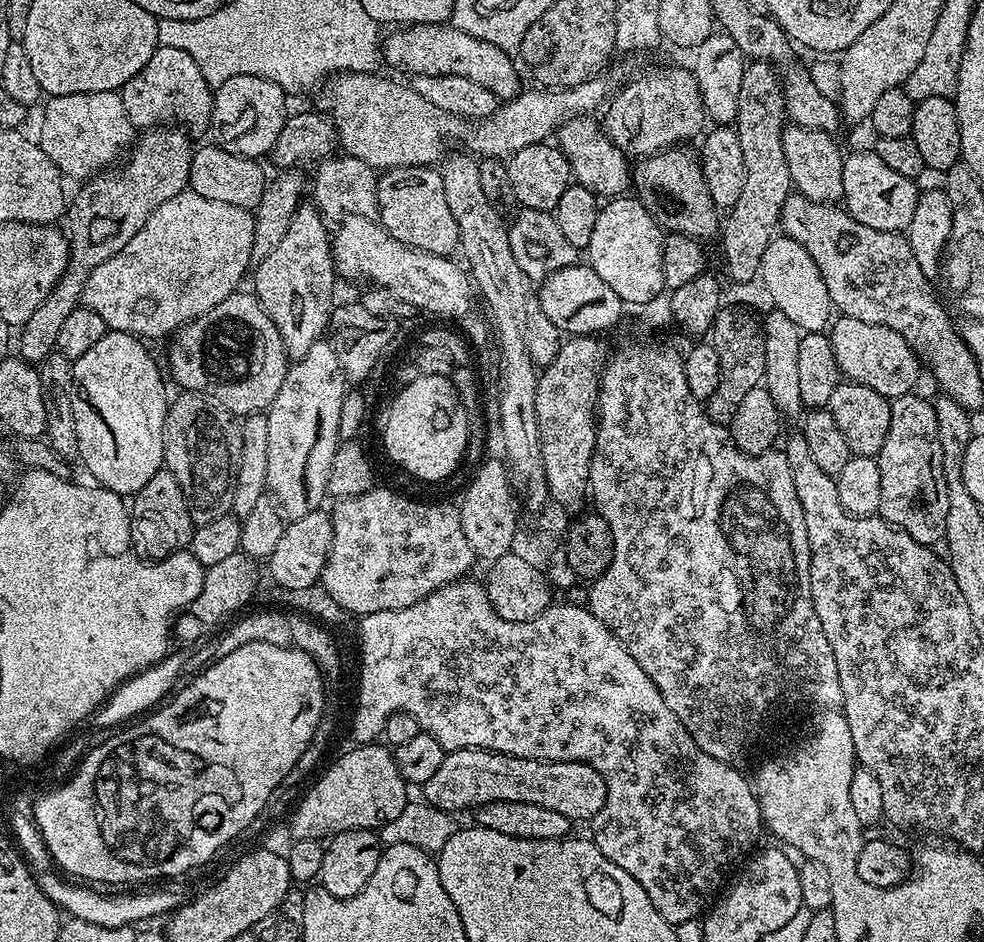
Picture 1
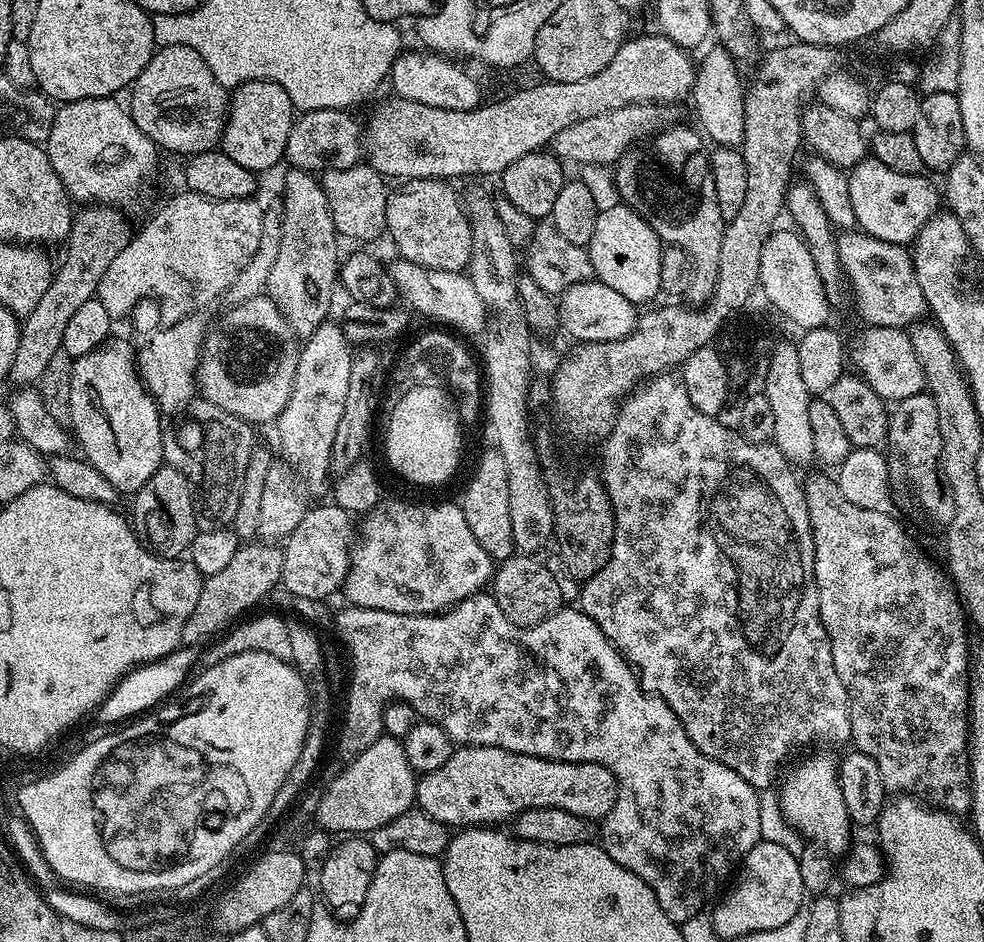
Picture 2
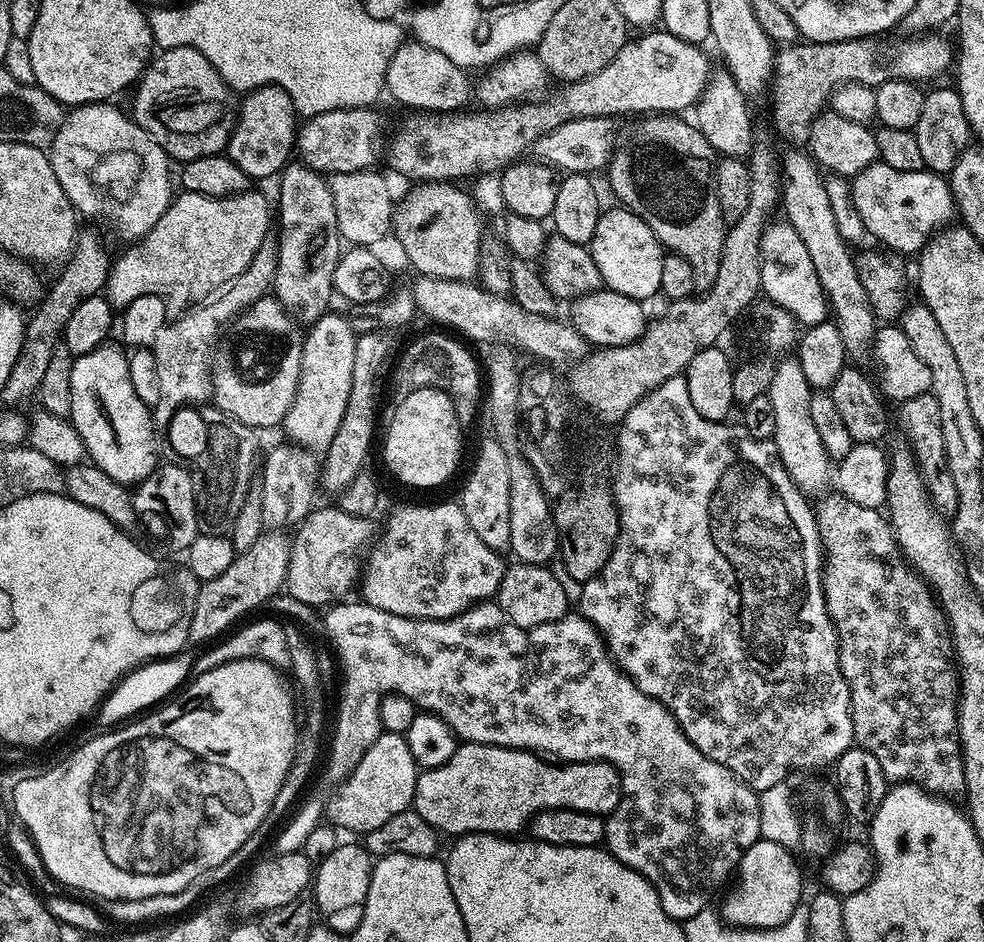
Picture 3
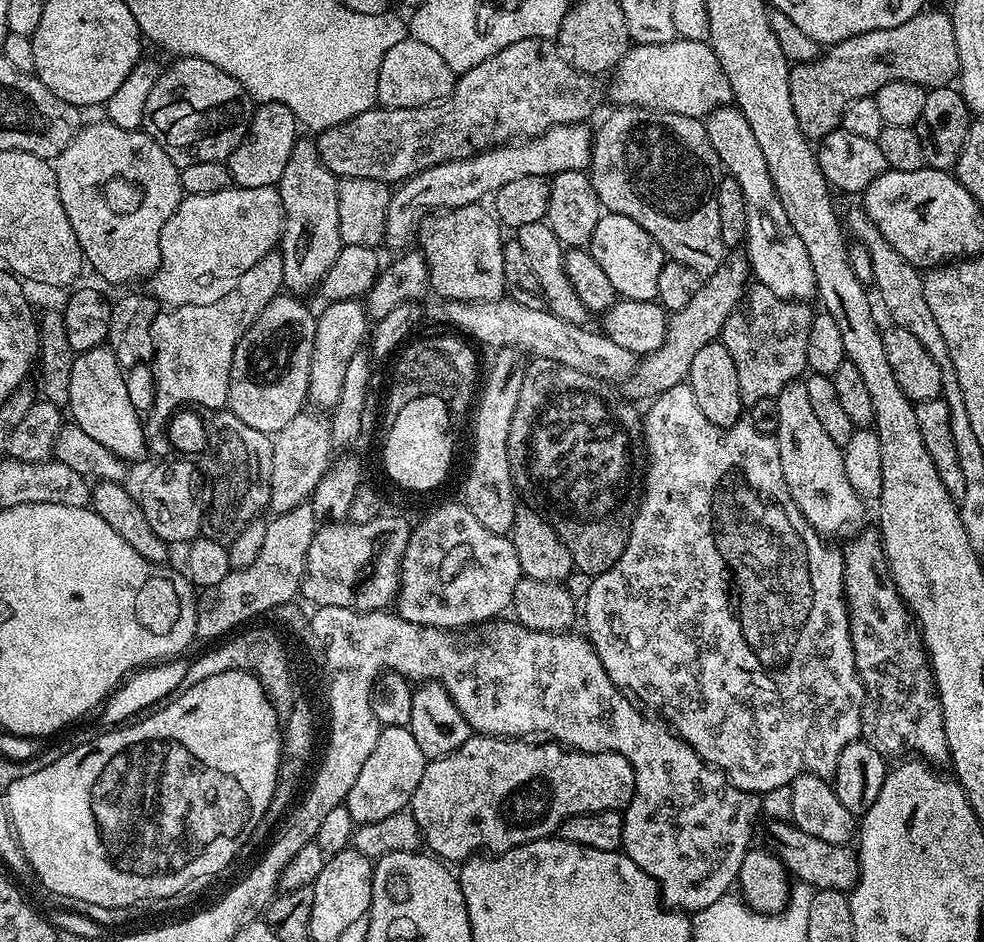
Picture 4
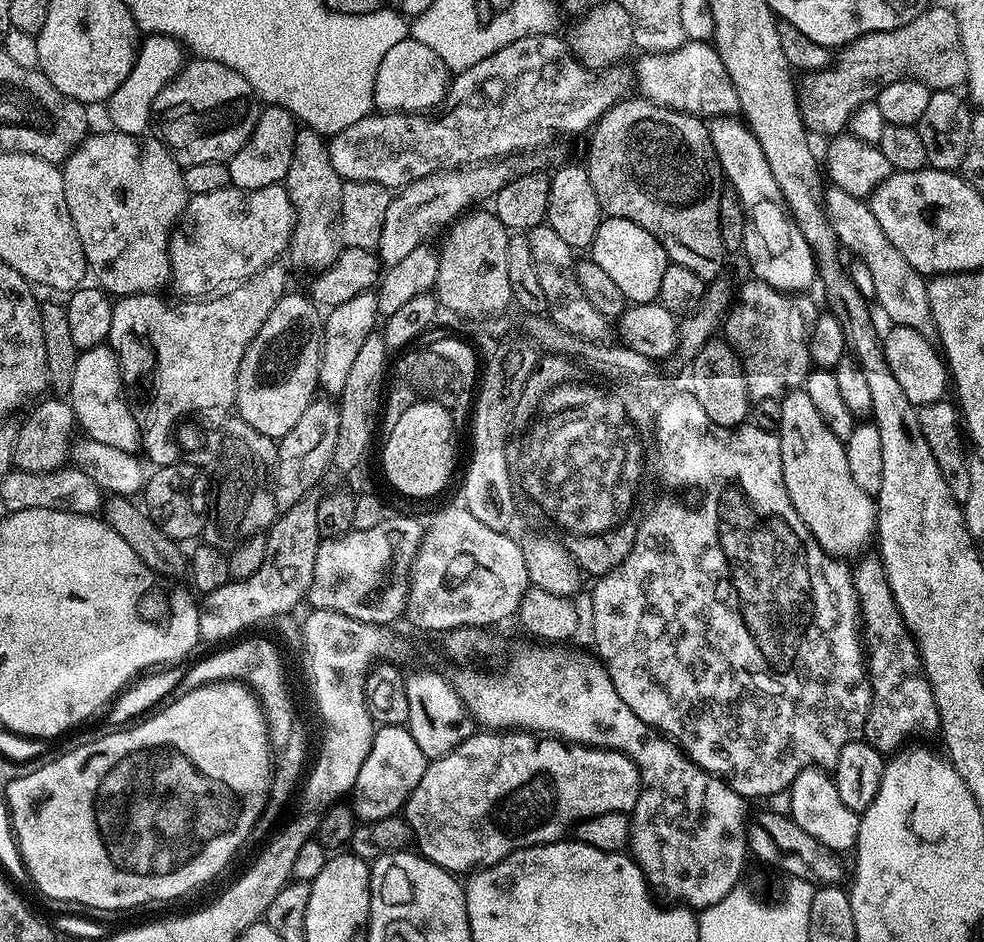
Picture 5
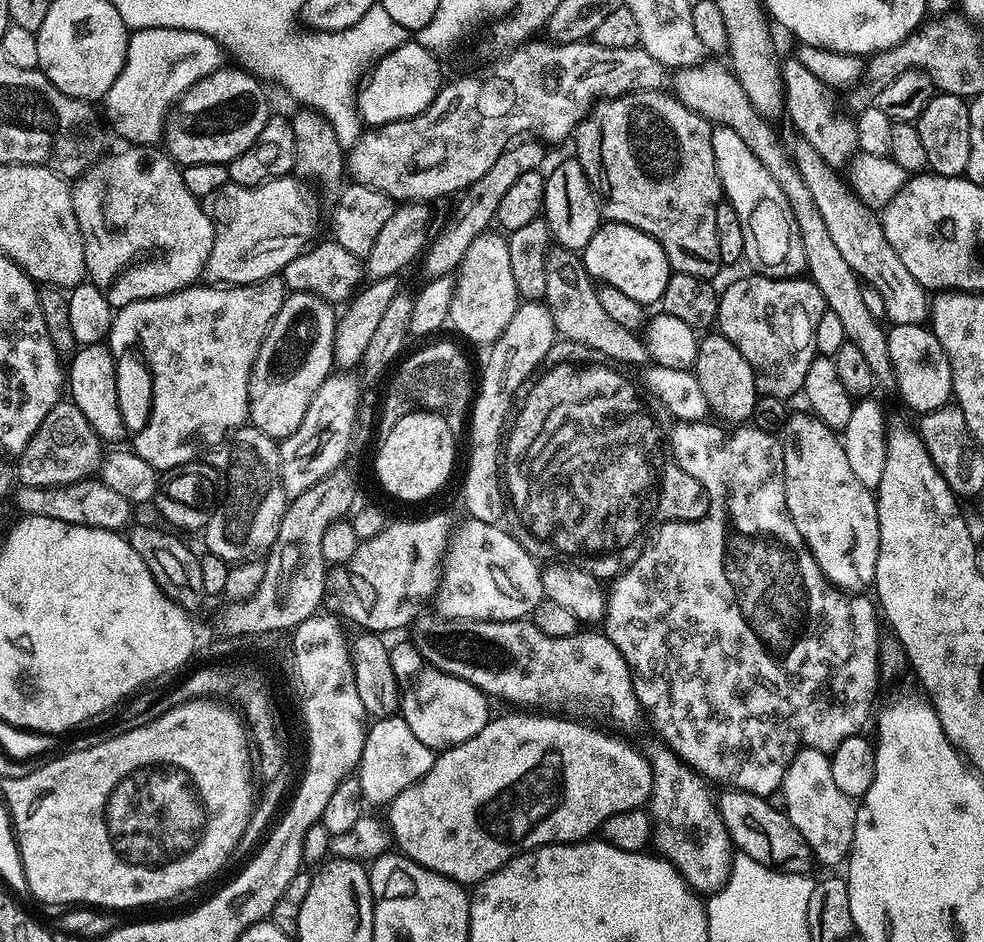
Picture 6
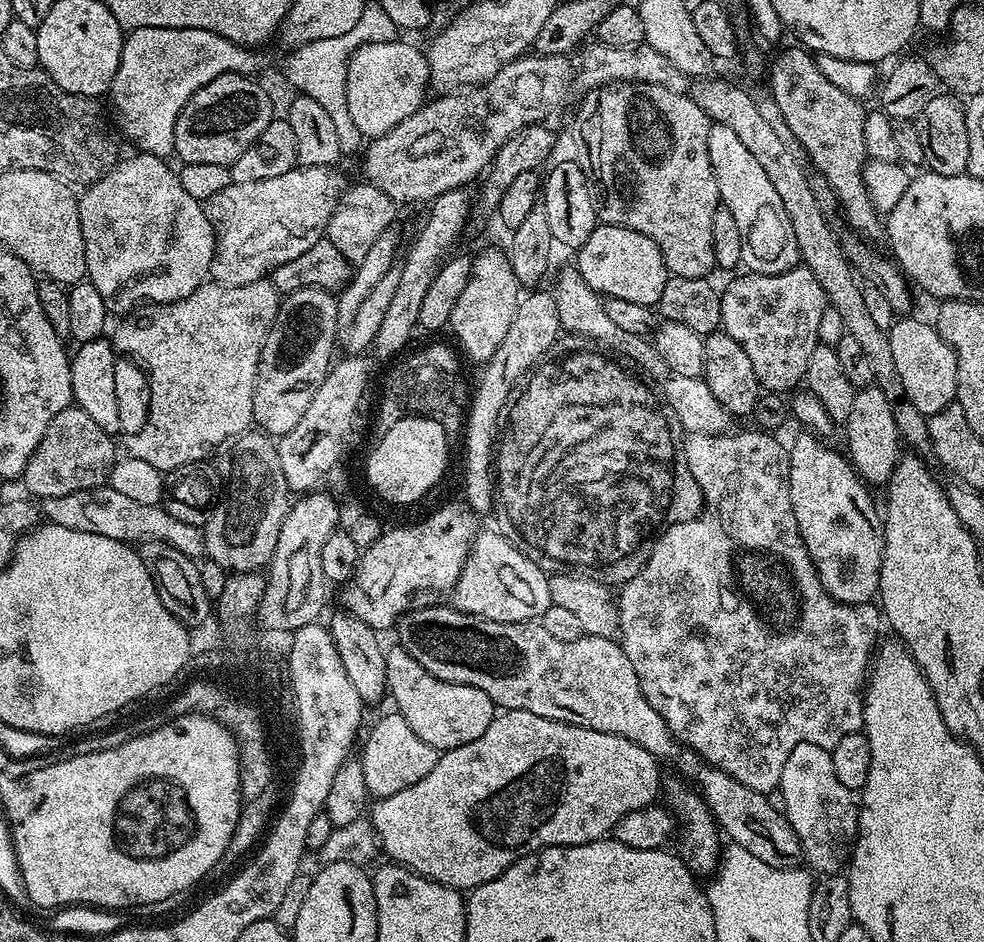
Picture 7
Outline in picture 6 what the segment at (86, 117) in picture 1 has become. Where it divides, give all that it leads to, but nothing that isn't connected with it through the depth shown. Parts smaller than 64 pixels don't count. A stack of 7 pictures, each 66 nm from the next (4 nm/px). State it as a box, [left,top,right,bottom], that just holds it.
[71,146,216,298]

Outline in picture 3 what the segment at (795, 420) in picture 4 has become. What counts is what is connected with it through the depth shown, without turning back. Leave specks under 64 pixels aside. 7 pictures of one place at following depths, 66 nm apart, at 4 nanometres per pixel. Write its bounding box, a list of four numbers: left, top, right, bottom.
[766,358,834,498]

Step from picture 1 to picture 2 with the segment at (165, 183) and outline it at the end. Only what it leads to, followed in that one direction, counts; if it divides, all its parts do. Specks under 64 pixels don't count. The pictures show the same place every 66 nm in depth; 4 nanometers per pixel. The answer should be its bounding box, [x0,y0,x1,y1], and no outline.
[8,206,130,386]

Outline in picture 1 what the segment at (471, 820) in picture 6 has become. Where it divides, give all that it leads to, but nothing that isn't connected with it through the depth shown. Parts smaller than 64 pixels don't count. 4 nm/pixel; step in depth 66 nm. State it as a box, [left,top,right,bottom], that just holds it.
[422,748,606,822]

